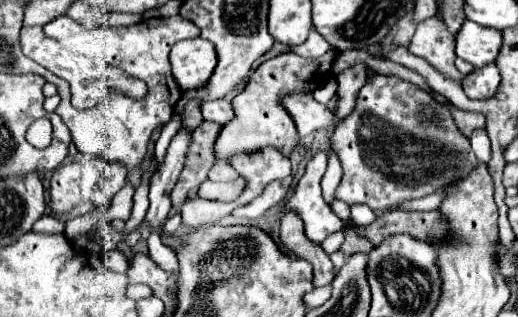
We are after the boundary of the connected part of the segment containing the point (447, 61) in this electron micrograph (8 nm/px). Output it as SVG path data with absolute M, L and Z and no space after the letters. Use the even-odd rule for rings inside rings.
M438 16L426 18L418 24L416 34L410 40L408 50L416 56L426 58L434 68L444 72L446 76L460 80L462 76L454 68L454 36L448 32L446 24L440 22Z

